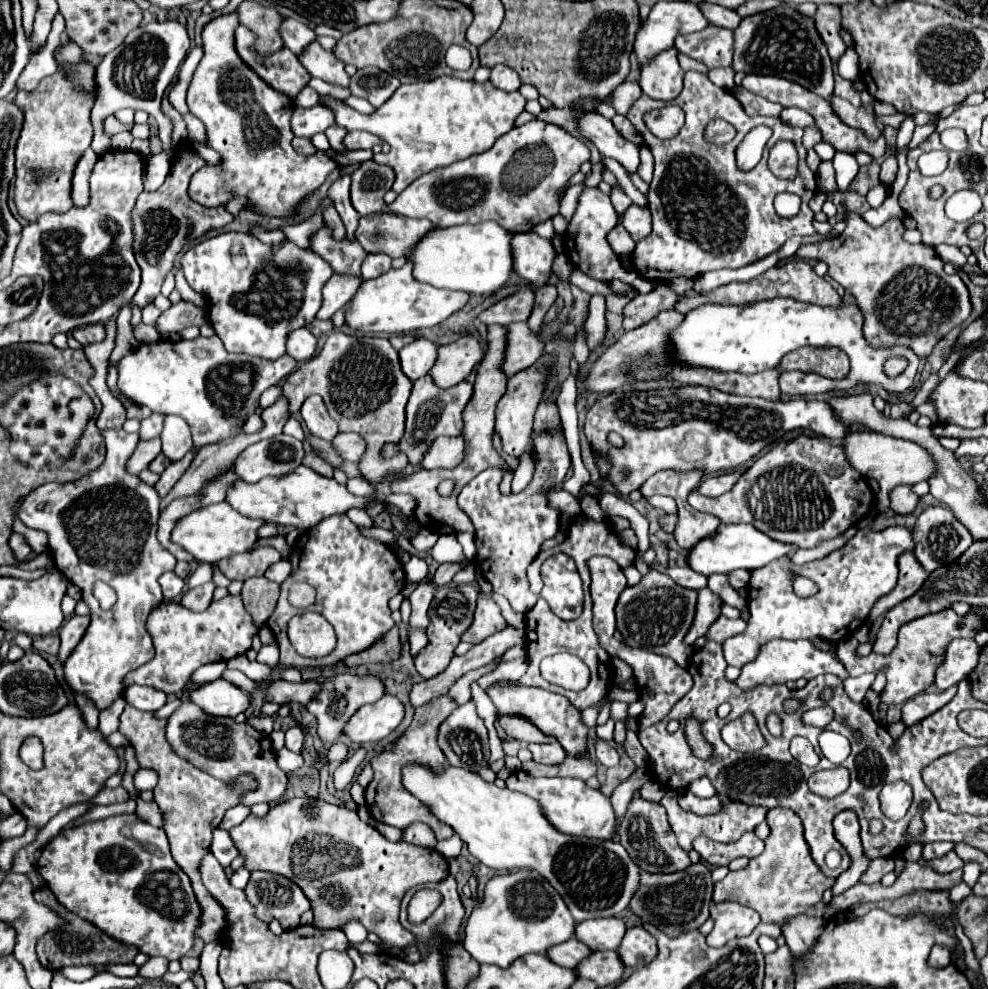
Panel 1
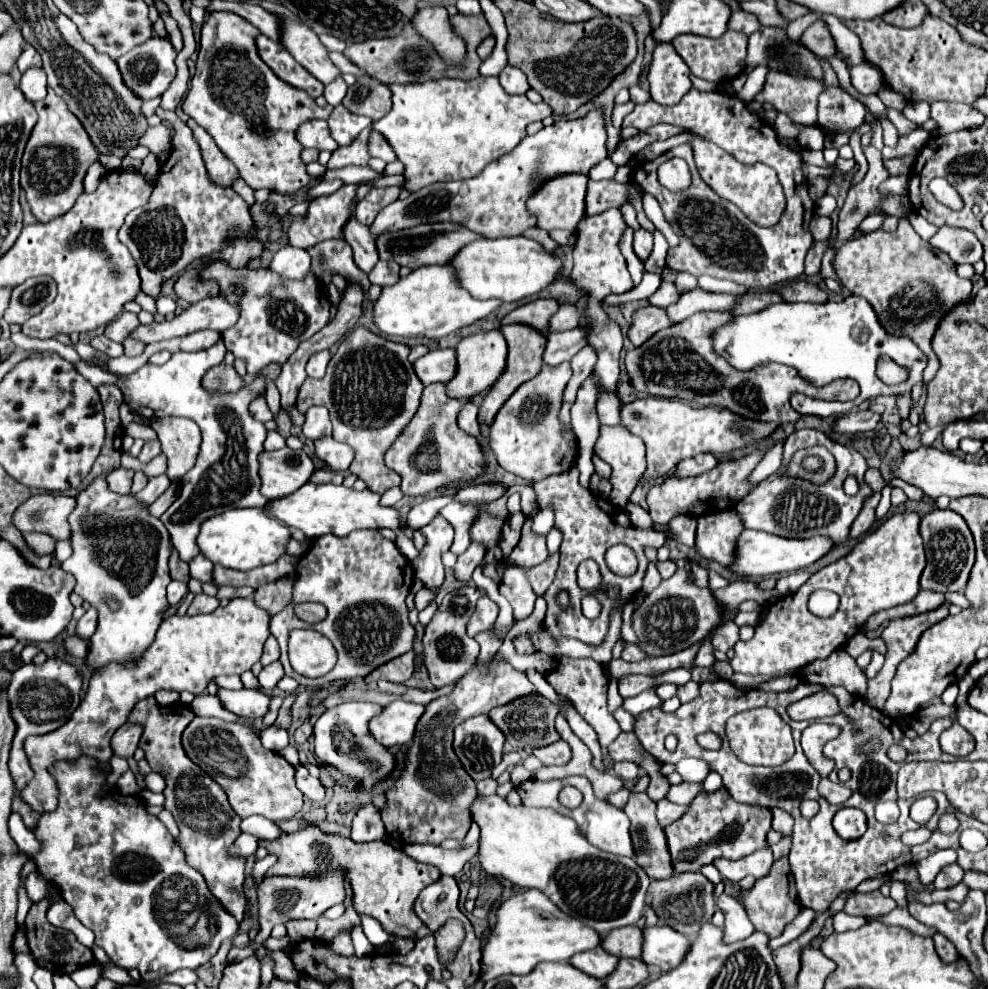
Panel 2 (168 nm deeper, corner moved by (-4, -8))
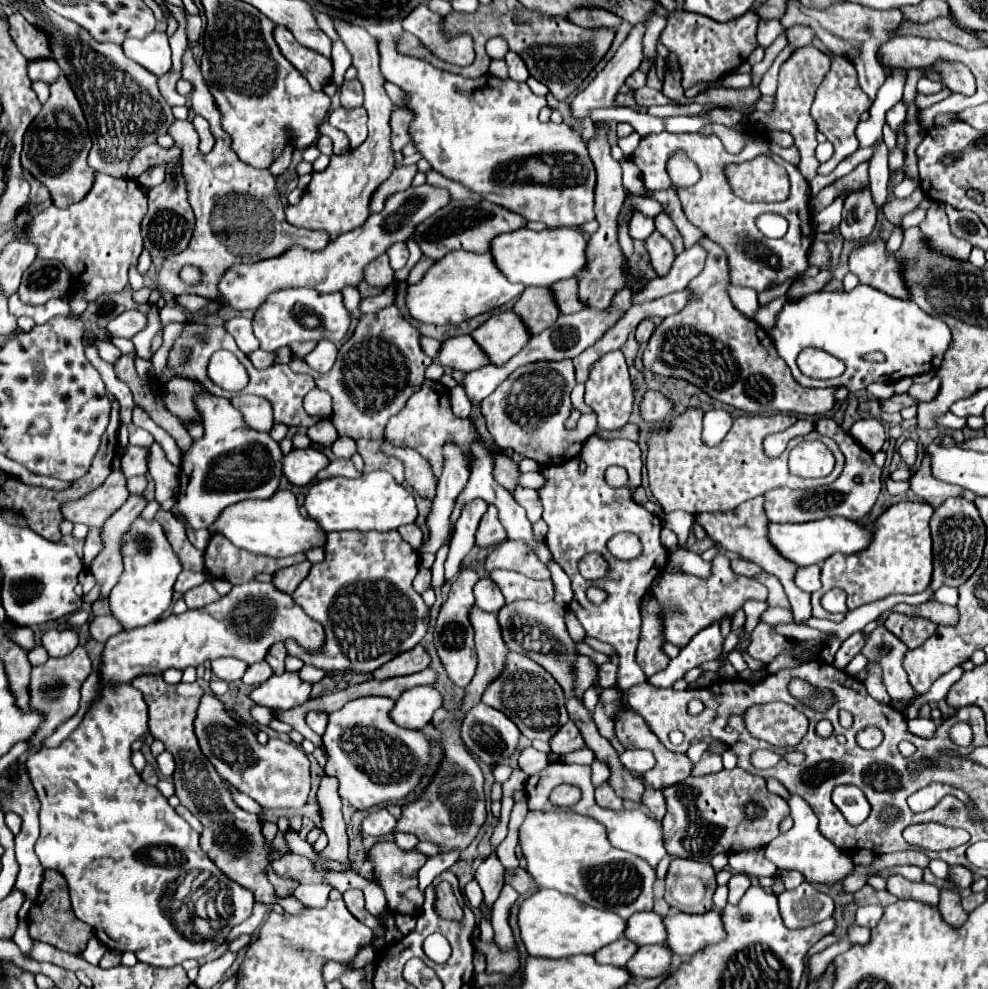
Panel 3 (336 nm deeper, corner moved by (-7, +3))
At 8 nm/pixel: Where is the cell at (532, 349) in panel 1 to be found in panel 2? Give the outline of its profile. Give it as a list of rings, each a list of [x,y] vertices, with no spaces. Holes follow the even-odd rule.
[[[562,304],[560,310],[550,320],[550,332],[564,332],[580,326],[582,314],[574,304]]]

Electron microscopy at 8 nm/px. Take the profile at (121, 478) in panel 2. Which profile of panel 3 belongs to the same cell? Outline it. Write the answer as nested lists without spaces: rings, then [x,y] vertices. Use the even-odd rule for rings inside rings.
[[[115,469],[105,483],[89,491],[85,497],[63,503],[61,515],[71,523],[85,523],[87,527],[103,525],[125,503],[125,497],[129,497],[127,477],[121,469]]]

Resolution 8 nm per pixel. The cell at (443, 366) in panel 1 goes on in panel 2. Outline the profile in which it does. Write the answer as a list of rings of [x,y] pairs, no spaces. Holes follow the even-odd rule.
[[[488,330],[488,332],[466,336],[458,342],[456,352],[458,352],[458,370],[456,376],[446,384],[446,394],[450,398],[472,398],[476,394],[490,390],[506,368],[508,346],[500,330]]]

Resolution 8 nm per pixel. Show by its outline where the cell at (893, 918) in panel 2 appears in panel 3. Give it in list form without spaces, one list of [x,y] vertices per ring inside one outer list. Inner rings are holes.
[[[859,907],[857,909],[857,925],[865,925],[869,929],[873,929],[883,917],[883,907]]]

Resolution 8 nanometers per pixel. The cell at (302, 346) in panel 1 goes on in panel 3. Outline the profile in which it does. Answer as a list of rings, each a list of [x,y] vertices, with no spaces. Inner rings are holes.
[[[319,341],[317,347],[305,357],[305,363],[319,371],[319,373],[327,373],[333,367],[333,361],[337,357],[337,347],[331,341]]]

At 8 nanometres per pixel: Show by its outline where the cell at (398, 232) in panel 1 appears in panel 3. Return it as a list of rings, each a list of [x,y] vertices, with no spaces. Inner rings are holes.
[[[451,201],[447,207],[439,209],[431,217],[427,217],[423,223],[415,227],[411,233],[411,239],[415,239],[423,251],[423,255],[431,259],[441,259],[445,253],[463,249],[463,251],[473,251],[473,253],[485,253],[489,251],[489,241],[501,233],[509,233],[515,229],[525,227],[525,219],[517,213],[511,213],[495,203],[489,201]]]

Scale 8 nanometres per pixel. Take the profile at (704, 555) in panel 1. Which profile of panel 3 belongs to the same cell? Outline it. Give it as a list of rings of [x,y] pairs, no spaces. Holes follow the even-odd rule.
[[[827,517],[821,521],[809,521],[809,523],[797,523],[797,525],[769,523],[767,537],[781,557],[785,557],[787,561],[799,567],[807,567],[807,565],[825,561],[833,553],[857,553],[865,549],[867,543],[871,541],[871,531],[861,527],[859,523],[845,521],[843,517]]]

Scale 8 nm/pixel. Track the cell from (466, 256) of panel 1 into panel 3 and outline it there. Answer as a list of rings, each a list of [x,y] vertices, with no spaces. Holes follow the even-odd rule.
[[[557,227],[545,231],[517,229],[513,233],[497,235],[491,241],[491,255],[499,271],[511,281],[525,287],[547,287],[553,281],[573,277],[585,265],[585,237],[575,227]]]

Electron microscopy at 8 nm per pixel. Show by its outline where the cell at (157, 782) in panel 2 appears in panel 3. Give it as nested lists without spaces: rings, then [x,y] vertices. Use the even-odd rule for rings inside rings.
[[[163,751],[163,753],[157,757],[157,767],[159,767],[159,773],[161,773],[161,775],[171,777],[171,773],[173,773],[173,769],[175,769],[173,757],[171,757],[167,751]]]

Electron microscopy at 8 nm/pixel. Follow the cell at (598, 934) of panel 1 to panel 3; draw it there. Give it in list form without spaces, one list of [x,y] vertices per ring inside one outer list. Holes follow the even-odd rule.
[[[635,913],[629,917],[625,933],[629,941],[635,945],[653,945],[653,943],[663,943],[665,941],[665,929],[663,929],[663,917],[657,913]]]

